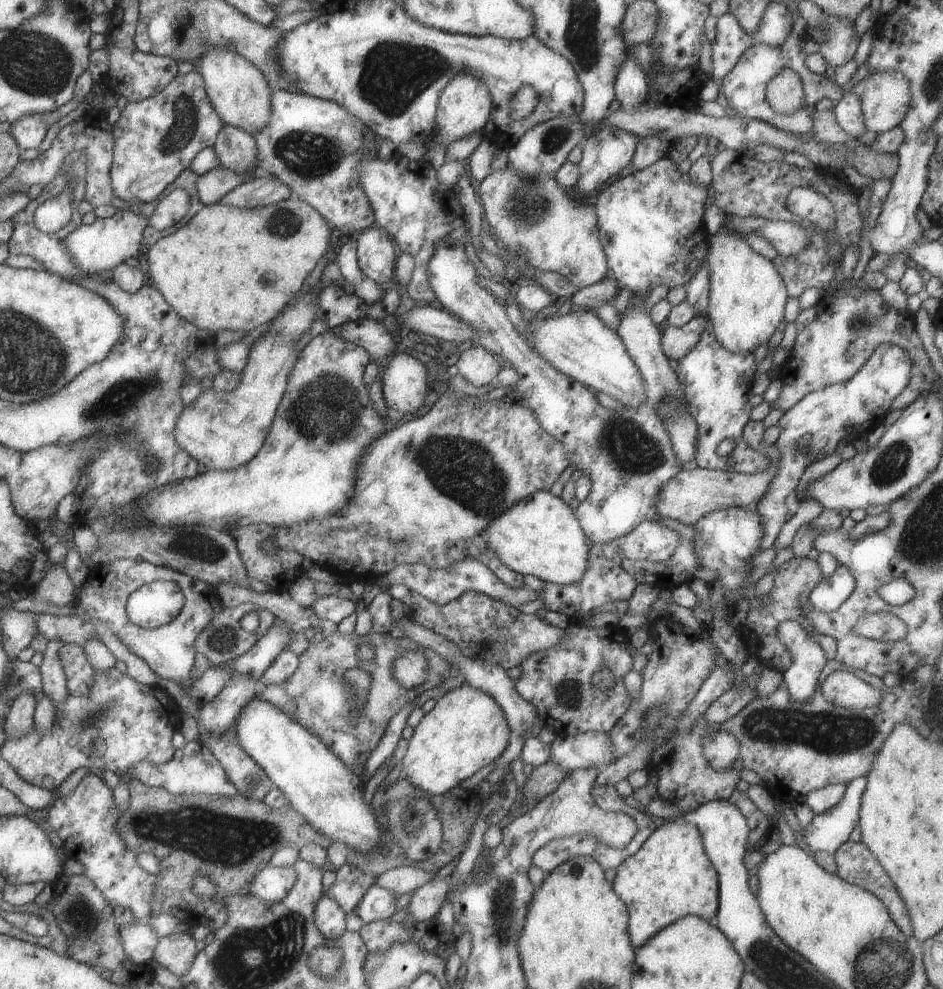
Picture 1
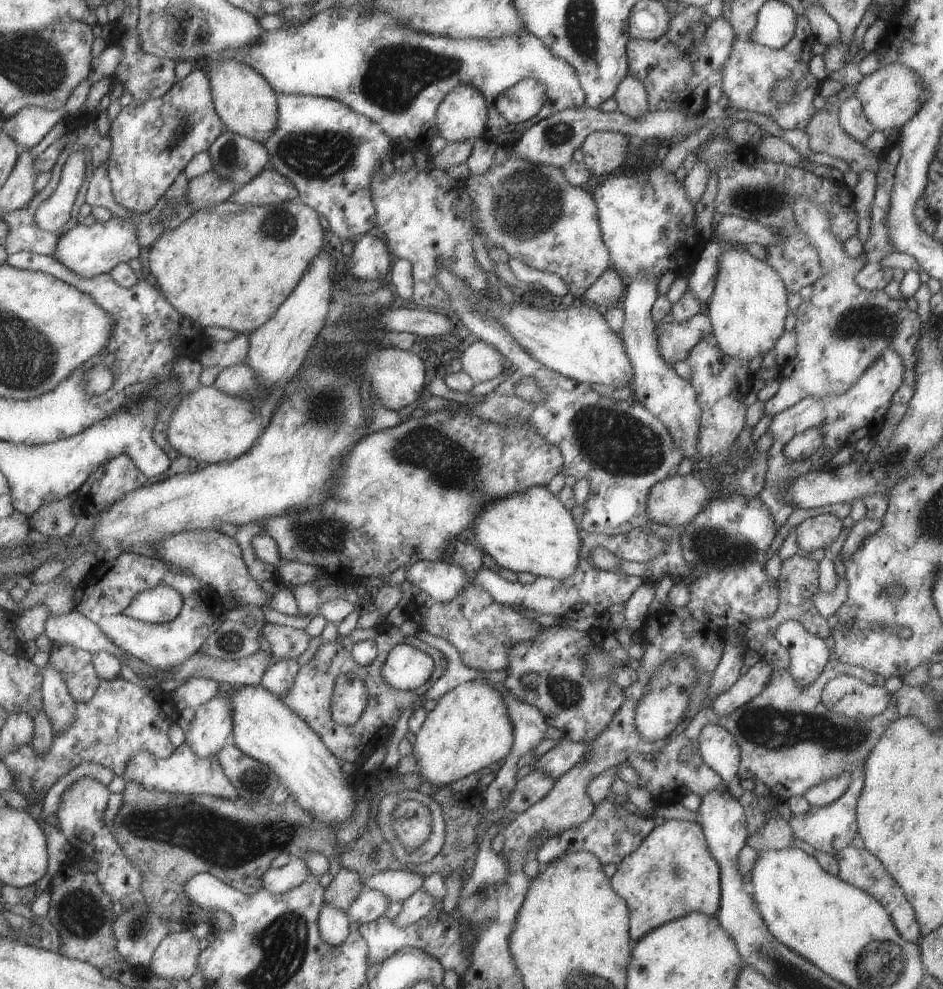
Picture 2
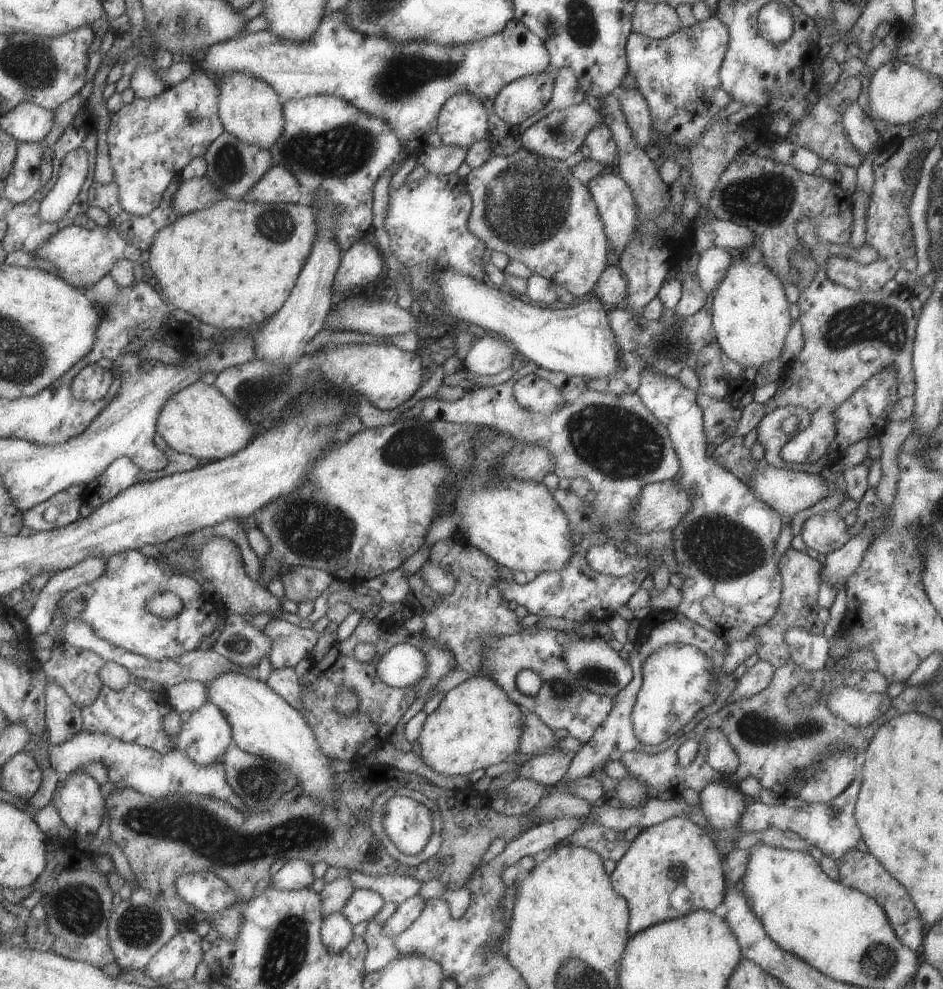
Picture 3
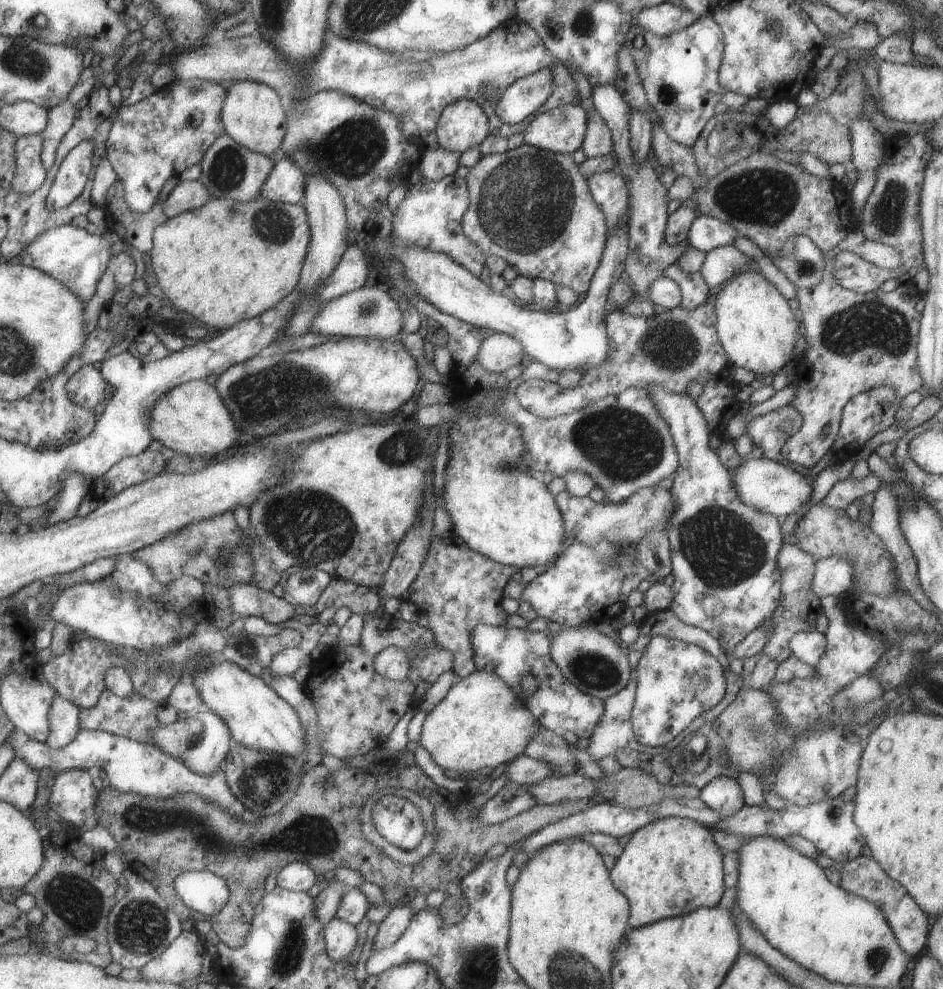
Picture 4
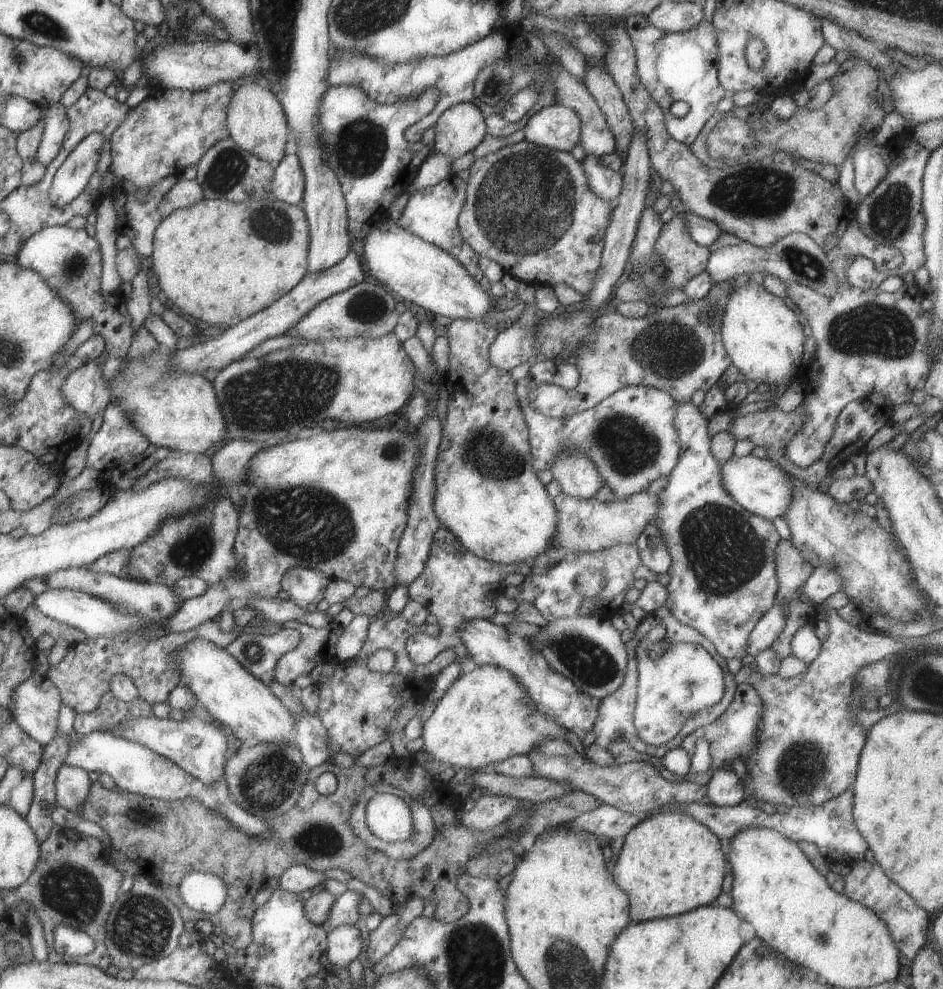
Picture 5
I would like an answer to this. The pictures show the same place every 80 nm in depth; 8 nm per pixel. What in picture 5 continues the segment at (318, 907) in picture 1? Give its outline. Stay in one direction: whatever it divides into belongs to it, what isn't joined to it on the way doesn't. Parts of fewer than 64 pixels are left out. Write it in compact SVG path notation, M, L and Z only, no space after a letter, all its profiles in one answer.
M339 925L326 935L326 955L328 961L336 967L347 968L351 960L361 954L363 939L355 925Z

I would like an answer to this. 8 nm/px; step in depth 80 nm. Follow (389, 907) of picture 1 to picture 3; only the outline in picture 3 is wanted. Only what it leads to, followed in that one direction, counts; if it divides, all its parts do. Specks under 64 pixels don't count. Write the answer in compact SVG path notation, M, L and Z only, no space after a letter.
M353 889L350 897L345 901L341 914L359 930L362 925L383 906L384 900L375 891L369 889Z

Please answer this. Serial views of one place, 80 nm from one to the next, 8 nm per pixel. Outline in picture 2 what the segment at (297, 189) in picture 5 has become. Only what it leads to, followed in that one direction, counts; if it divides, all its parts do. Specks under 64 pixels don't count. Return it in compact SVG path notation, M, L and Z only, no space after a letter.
M267 167L235 190L229 200L240 205L268 205L298 200L298 192L288 178Z

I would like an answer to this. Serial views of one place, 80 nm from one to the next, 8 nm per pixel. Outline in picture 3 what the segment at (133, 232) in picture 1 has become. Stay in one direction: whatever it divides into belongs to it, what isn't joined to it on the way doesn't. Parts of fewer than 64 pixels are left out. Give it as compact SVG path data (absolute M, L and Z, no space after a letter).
M109 224L88 230L74 225L64 226L36 249L29 253L37 261L47 261L52 264L56 275L67 284L82 290L92 287L103 275L108 274L112 264L119 259L129 259L131 262L140 261L140 250L123 240L115 226Z

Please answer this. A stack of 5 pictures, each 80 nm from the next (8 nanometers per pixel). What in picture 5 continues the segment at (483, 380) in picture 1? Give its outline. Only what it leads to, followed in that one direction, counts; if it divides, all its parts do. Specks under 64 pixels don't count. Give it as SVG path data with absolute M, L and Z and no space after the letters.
M518 281L516 296L524 304L519 318L500 328L488 350L490 363L499 370L509 372L521 362L536 359L536 346L532 331L538 322L534 299L534 285Z

